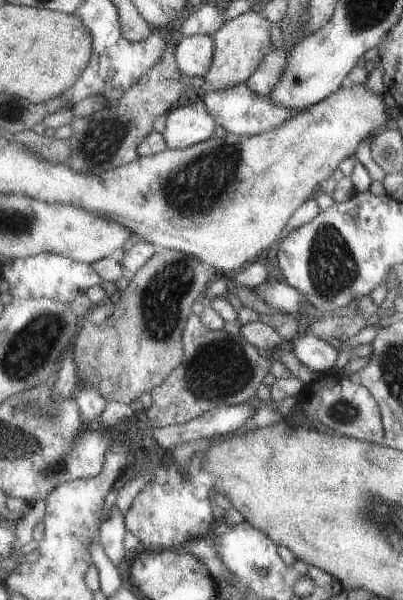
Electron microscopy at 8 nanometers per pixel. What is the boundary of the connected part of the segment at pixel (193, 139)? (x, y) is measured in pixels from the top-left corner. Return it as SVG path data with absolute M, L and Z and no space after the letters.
M203 99L172 109L166 116L162 134L171 149L185 149L207 141L214 136L217 127Z

